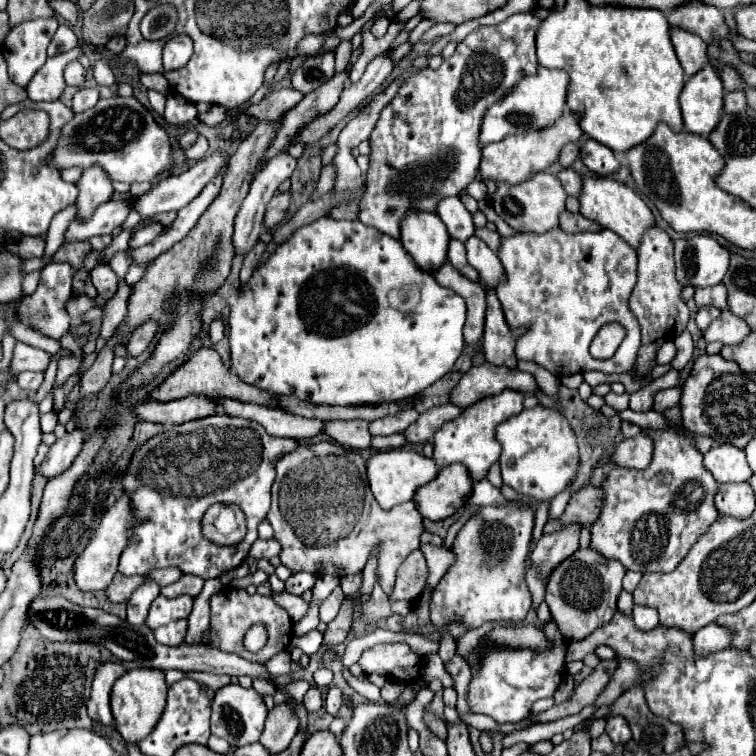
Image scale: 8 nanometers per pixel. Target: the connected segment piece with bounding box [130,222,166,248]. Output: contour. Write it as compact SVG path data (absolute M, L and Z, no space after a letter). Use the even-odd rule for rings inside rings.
M152 222L152 224L148 224L146 228L134 232L134 236L130 238L130 246L132 246L132 248L146 246L146 244L150 244L160 232L164 232L164 230L166 230L166 226L162 226L160 222Z

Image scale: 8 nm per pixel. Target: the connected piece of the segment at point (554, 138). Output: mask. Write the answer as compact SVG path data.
M566 112L552 128L548 128L544 132L530 132L526 136L506 136L500 142L488 144L488 146L484 146L484 152L482 152L482 164L480 164L482 180L484 182L494 180L496 184L502 180L508 184L522 184L524 180L532 178L536 172L542 172L550 164L554 164L560 156L560 150L568 142L580 140L580 136L582 136L582 132L580 132L576 116Z

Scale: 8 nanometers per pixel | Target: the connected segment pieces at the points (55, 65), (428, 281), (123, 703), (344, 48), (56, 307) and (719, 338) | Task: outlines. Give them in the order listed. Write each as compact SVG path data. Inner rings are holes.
M79 41L78 45L70 51L56 56L56 58L48 58L46 64L36 72L36 76L30 80L30 84L26 86L28 98L34 102L52 102L58 100L60 94L64 92L64 68L66 64L72 60L78 60L87 52L88 44Z
M320 218L308 226L302 226L294 232L294 236L280 244L276 252L270 256L270 260L260 266L246 288L236 296L236 302L230 306L230 316L226 320L228 334L230 334L230 356L232 356L232 370L248 384L258 386L266 392L278 394L278 396L296 396L300 400L312 400L314 404L338 404L338 406L352 406L352 404L380 404L388 400L404 400L408 396L416 396L424 392L428 386L432 386L436 380L440 380L444 374L448 374L462 354L464 338L462 328L466 322L466 304L460 296L456 296L450 288L442 288L436 284L434 276L430 272L424 272L416 268L412 256L404 250L404 246L398 240L392 240L392 236L378 232L376 228L364 226L360 220L334 220L334 218ZM402 288L418 288L418 302L414 304L414 294L402 294L404 306L402 310L392 308L388 304L390 290L402 290Z
M132 668L126 670L112 688L112 714L116 730L122 734L126 742L140 742L148 730L156 726L156 720L160 718L160 712L166 704L166 682L164 672L156 668Z
M348 38L340 44L340 48L336 48L336 72L344 70L350 58L352 58L352 40Z
M62 262L62 264L48 264L42 270L42 274L40 274L40 284L38 284L36 292L20 300L20 310L18 310L20 320L26 326L36 328L44 336L60 340L62 334L66 334L68 328L70 328L70 320L68 320L68 314L64 312L64 304L66 304L66 300L70 296L74 274L76 274L76 270L72 268L72 264L66 264L66 262Z
M724 310L710 326L708 326L708 332L704 332L704 338L706 342L722 342L722 344L740 344L752 330L748 328L748 324L734 316L732 312Z

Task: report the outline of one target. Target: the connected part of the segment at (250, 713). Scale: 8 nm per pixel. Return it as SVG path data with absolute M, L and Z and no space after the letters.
M228 684L216 692L212 704L212 734L230 742L230 746L246 746L258 742L268 710L264 698L254 688L242 688L240 684Z

